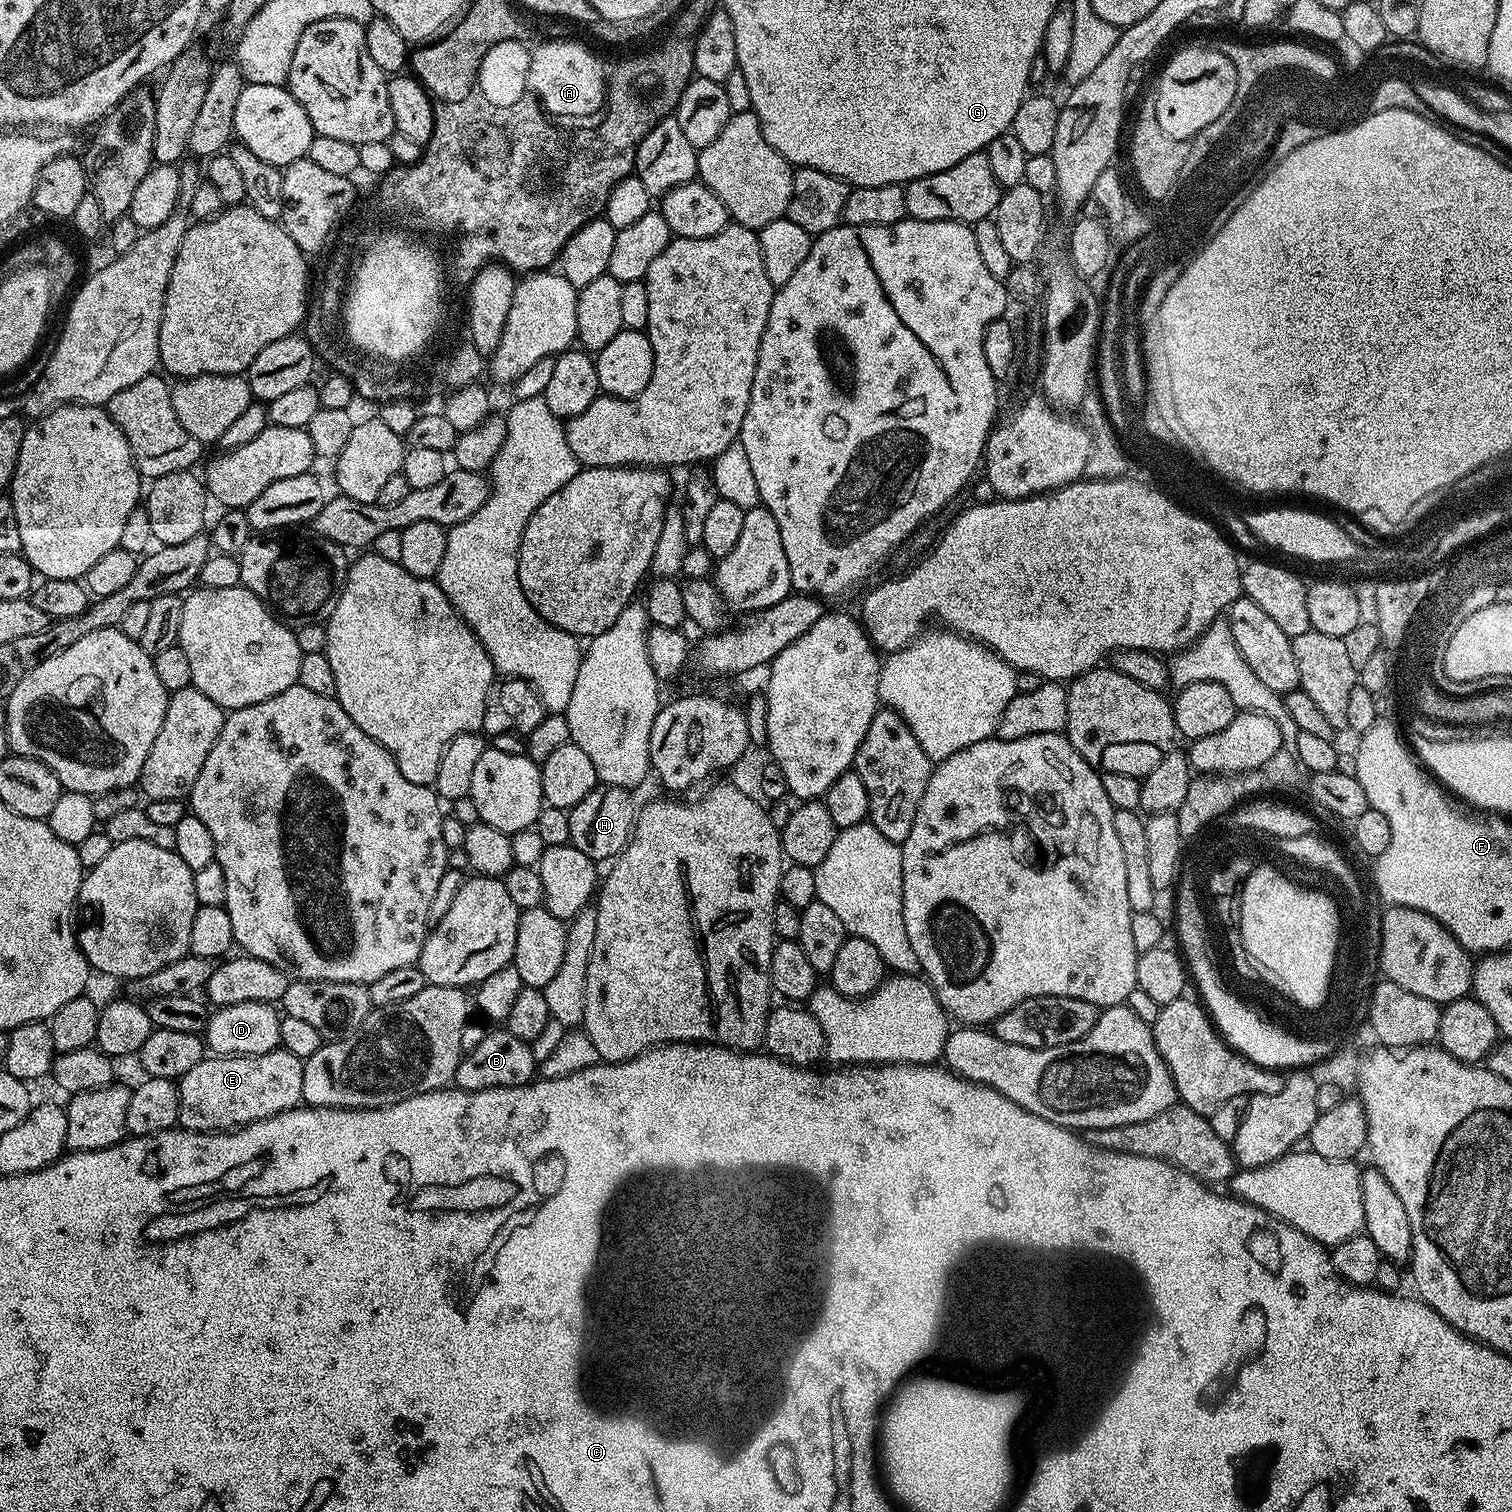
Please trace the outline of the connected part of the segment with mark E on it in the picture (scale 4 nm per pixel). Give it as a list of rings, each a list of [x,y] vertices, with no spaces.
[[[275,1048],[257,1056],[217,1056],[209,1055],[178,1080],[180,1090],[179,1127],[185,1132],[207,1132],[224,1134],[229,1130],[243,1128],[245,1124],[259,1124],[266,1118],[288,1112],[303,1101],[302,1074],[304,1061],[299,1060],[290,1050]]]

